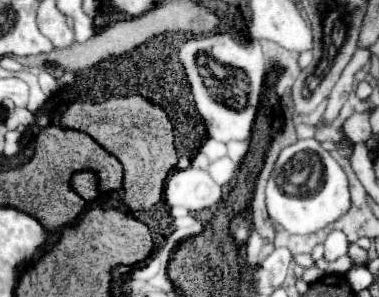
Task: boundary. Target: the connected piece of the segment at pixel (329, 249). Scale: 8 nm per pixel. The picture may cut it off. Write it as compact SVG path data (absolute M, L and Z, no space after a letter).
M335 230L335 232L331 232L331 234L327 236L327 240L325 240L323 246L325 246L325 254L323 254L323 258L329 260L329 262L333 262L333 260L337 260L339 256L343 256L343 254L347 252L349 242L347 242L347 238L345 238L343 232Z

